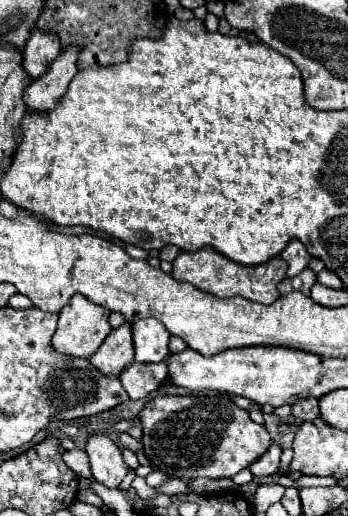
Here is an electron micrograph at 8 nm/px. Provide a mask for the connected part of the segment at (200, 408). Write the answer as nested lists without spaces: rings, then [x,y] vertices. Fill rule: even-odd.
[[[163,395],[153,397],[145,403],[141,415],[143,425],[143,451],[149,459],[151,467],[167,473],[169,477],[177,479],[191,479],[191,477],[233,477],[241,469],[249,467],[255,459],[259,459],[271,445],[271,437],[267,429],[255,421],[251,421],[245,409],[239,409],[231,403],[225,395]]]

